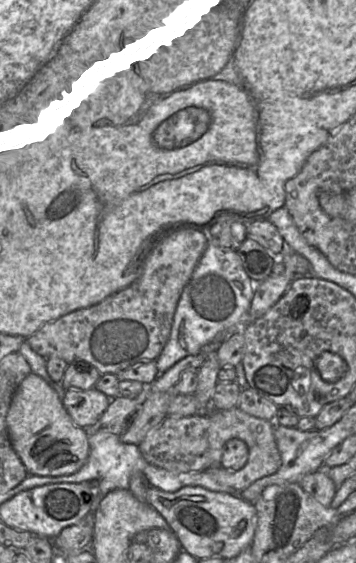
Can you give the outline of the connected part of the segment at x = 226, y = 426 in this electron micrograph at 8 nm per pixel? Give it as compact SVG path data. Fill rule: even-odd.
M238 406L229 410L214 410L208 413L210 467L206 470L216 481L230 486L237 492L248 488L255 481L275 473L281 466L281 455L274 436L274 421L260 419L247 414ZM233 438L246 442L249 459L240 470L229 470L220 466L225 443Z

